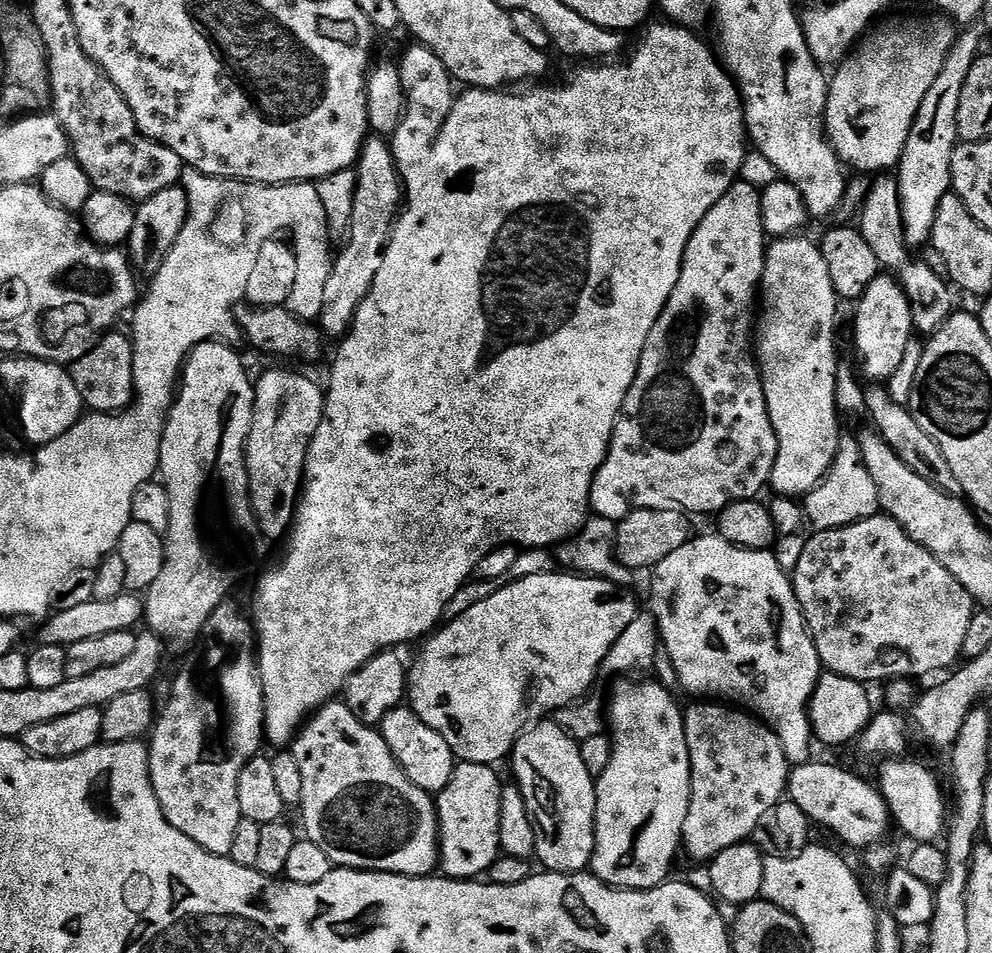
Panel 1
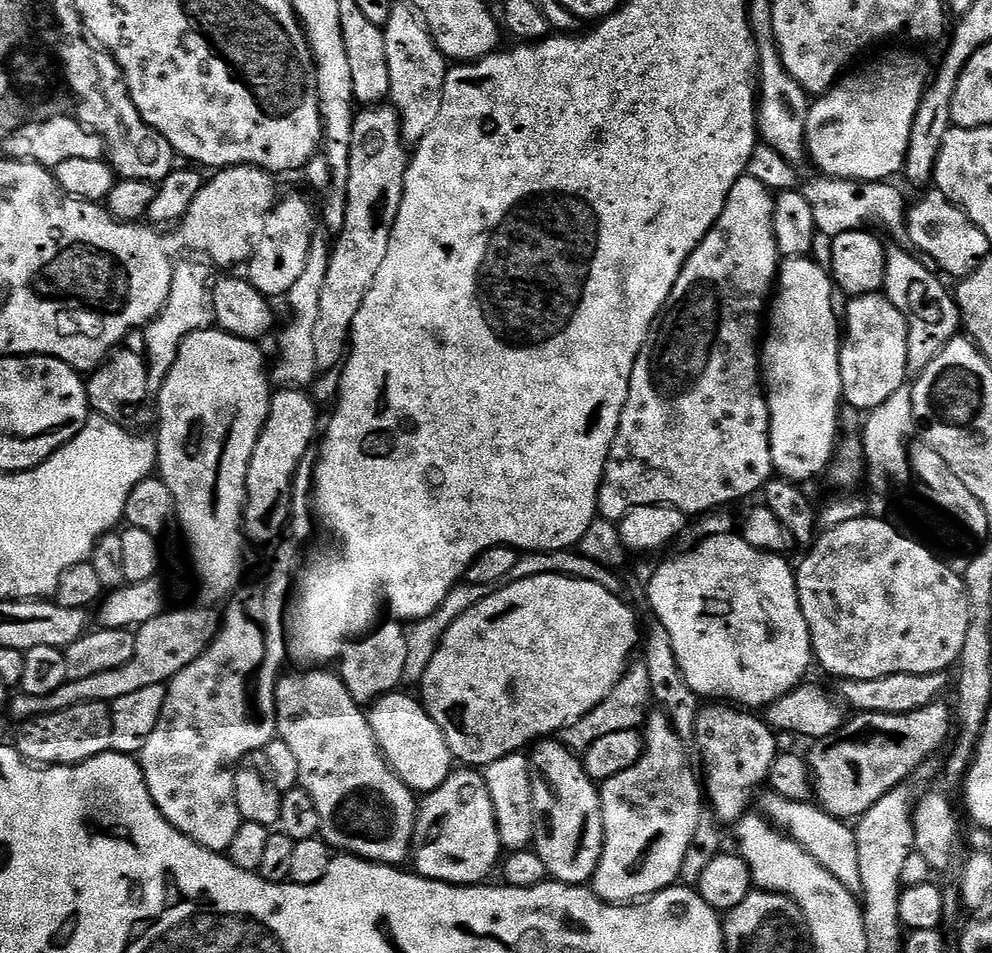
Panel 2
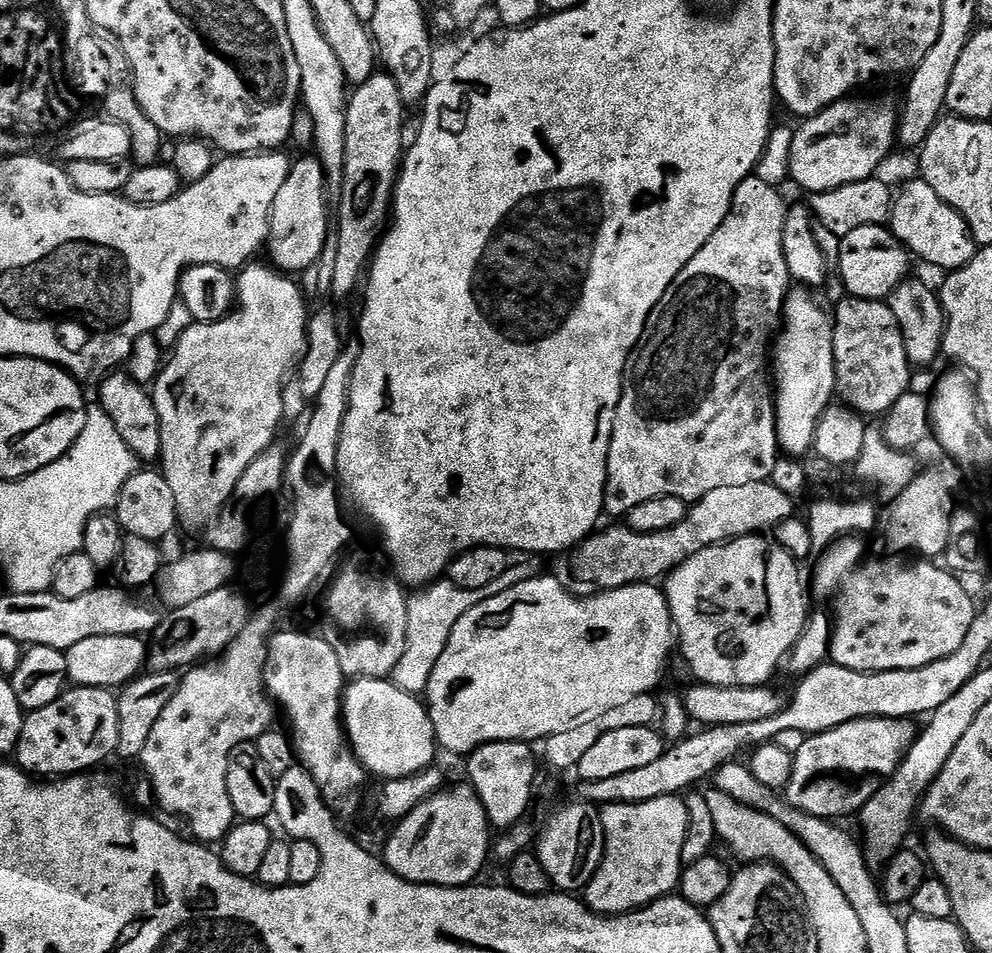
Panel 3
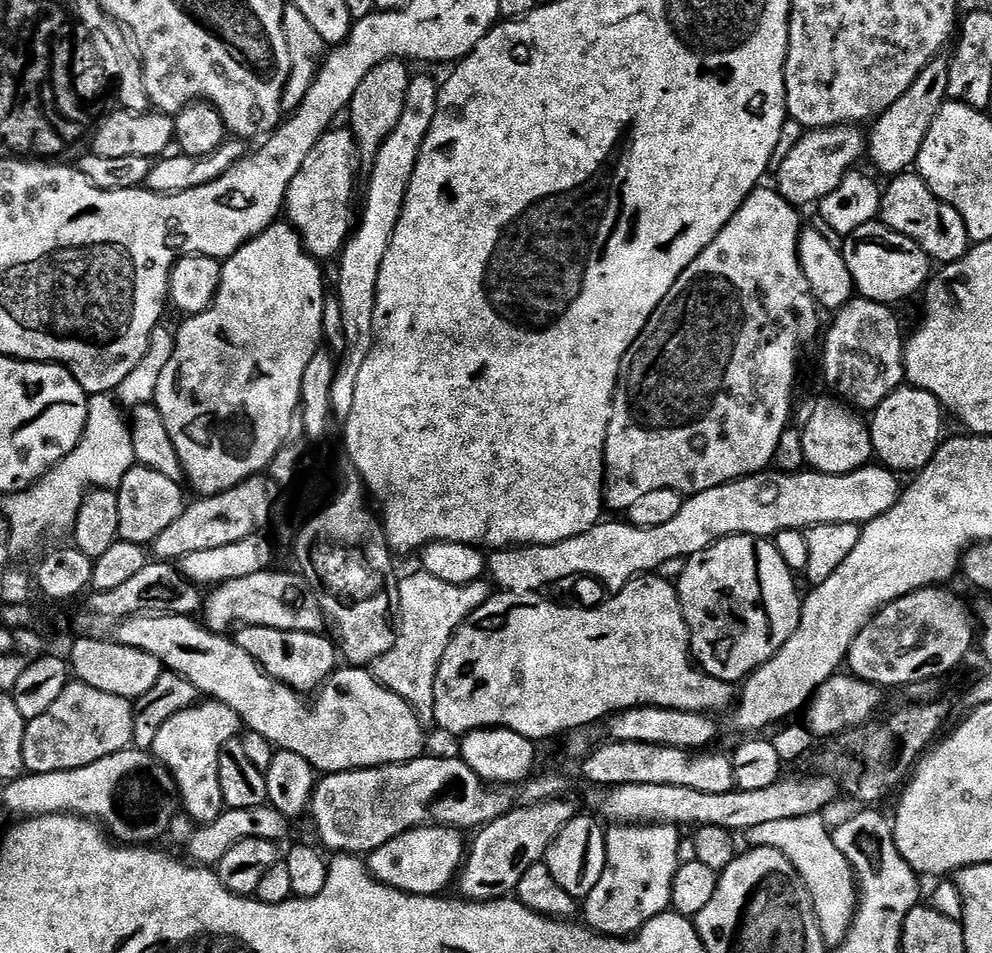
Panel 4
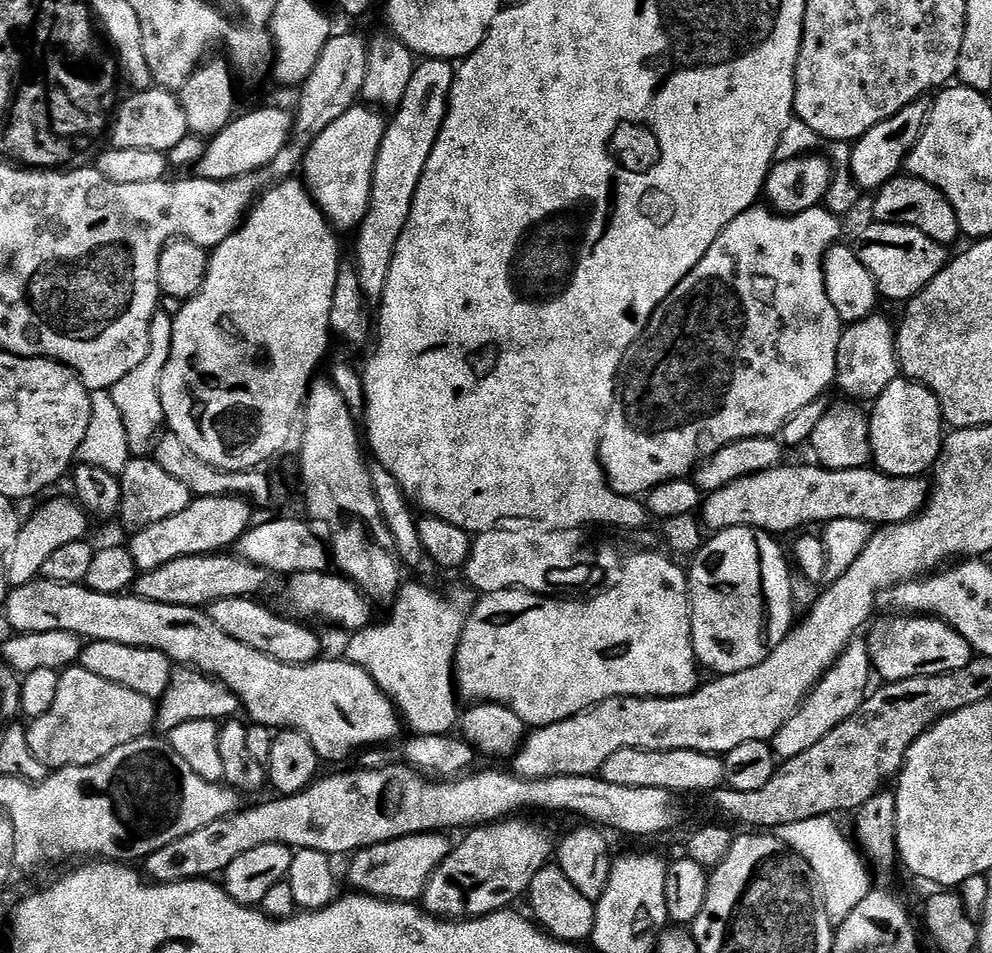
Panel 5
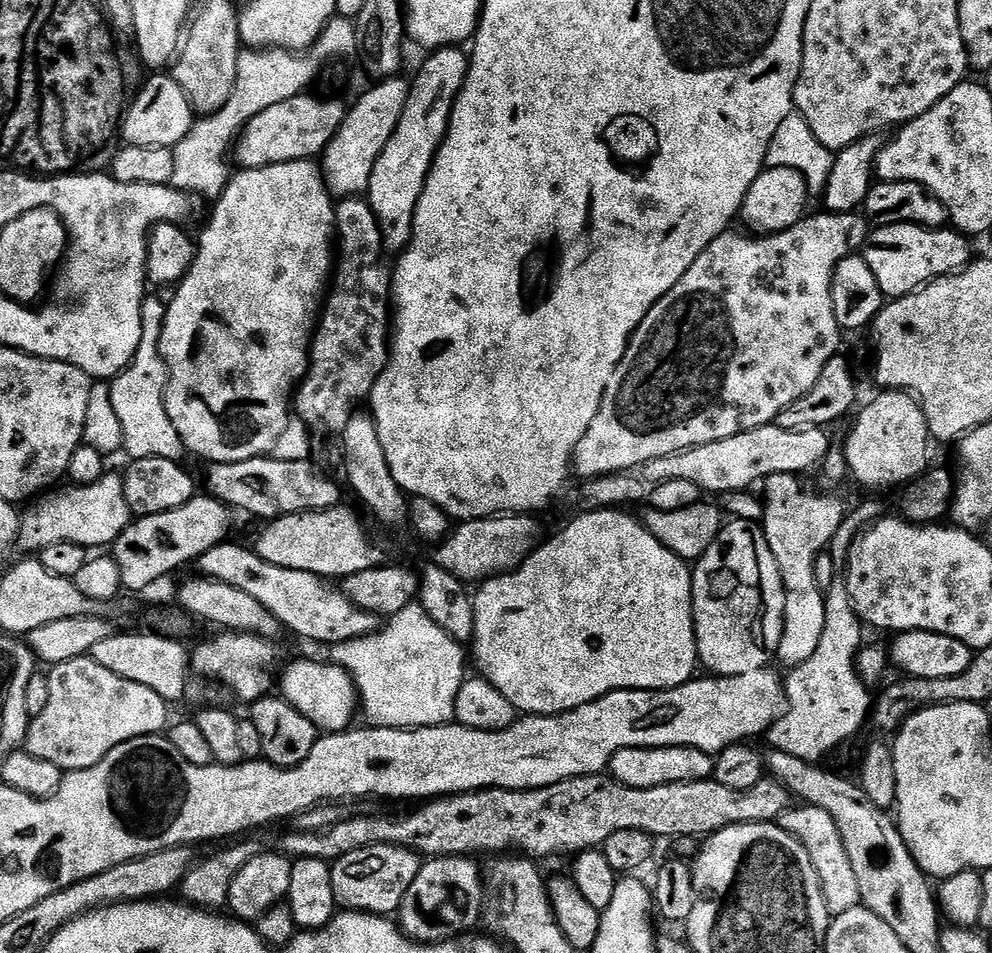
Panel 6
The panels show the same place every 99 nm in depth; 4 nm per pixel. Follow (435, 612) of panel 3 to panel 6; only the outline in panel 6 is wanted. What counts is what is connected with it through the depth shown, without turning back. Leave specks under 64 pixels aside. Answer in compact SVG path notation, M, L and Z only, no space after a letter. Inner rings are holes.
M414 602L410 606L406 606L406 610L400 610L398 614L387 617L383 621L381 627L377 628L375 632L371 632L369 636L359 636L354 638L350 642L342 642L341 644L331 645L330 656L331 663L336 667L348 673L348 677L352 679L352 687L356 689L358 697L359 707L362 709L362 716L364 716L369 725L377 728L433 728L439 724L451 724L456 718L456 699L458 698L458 690L466 679L466 673L464 673L464 656L466 660L466 652L462 649L461 643L457 640L450 638L444 630L428 614L424 607Z

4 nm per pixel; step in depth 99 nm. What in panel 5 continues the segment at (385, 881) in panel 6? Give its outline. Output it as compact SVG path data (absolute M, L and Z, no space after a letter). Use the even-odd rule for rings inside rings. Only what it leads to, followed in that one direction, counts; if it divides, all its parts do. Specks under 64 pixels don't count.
M423 832L361 848L349 859L352 861L348 864L348 880L356 887L353 889L357 893L365 896L376 896L379 900L419 901L432 872L454 847L453 841L448 841L446 837L435 832Z

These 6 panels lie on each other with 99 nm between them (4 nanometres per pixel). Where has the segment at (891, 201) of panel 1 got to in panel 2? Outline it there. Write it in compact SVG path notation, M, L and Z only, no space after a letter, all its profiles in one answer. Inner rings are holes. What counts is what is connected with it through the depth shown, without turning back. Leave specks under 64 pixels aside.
M892 246L885 251L884 257L886 274L882 292L901 312L902 318L906 318L906 366L909 377L915 378L926 370L926 366L930 366L930 362L934 362L934 358L938 358L938 354L942 354L944 347L961 331L960 308L950 288L939 280L941 277L919 255Z

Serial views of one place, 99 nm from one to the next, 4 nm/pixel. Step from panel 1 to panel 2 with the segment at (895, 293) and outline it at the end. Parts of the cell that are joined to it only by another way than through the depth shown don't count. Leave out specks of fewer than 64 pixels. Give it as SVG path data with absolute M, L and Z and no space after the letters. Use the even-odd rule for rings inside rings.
M883 294L854 296L847 303L848 313L842 316L846 327L840 341L842 400L849 408L871 410L882 406L882 402L886 402L886 398L890 398L890 394L899 388L905 387L909 379L906 318L902 318L901 312Z

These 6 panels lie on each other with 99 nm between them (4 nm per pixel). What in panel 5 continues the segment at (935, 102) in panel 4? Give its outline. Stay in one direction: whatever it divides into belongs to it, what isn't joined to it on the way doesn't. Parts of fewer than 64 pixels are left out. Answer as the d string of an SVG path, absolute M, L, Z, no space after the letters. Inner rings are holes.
M927 99L916 100L910 106L906 106L906 110L898 110L894 118L886 118L886 122L878 122L874 130L870 130L861 140L851 145L851 178L858 189L872 194L895 176L901 175L912 147L916 145L924 125L928 123L929 111L930 104Z

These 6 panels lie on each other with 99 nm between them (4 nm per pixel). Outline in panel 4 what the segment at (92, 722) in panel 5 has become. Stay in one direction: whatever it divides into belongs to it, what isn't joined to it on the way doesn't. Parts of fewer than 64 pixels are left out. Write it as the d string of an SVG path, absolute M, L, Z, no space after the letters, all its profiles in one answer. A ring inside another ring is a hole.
M69 682L45 713L27 721L26 738L22 742L24 767L29 773L50 774L90 766L90 762L98 762L98 758L106 758L129 747L132 744L133 724L133 701L118 698L118 694L106 694L106 690L94 690L94 686Z

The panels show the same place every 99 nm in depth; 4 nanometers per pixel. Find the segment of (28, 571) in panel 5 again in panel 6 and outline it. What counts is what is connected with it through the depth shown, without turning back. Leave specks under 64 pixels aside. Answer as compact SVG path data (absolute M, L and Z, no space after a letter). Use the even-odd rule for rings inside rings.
M106 472L102 478L100 478L93 484L73 485L67 487L68 488L64 490L59 489L45 493L40 499L37 499L34 503L31 503L30 505L27 505L25 507L25 510L21 513L20 517L20 528L16 543L18 550L20 548L22 551L24 551L24 554L39 554L43 549L48 548L48 546L57 545L58 542L70 542L71 545L82 545L86 550L96 550L92 548L96 548L98 546L104 546L104 548L106 548L109 547L113 543L113 541L115 541L117 537L119 537L121 533L123 533L125 529L128 528L128 525L130 525L130 523L132 522L133 515L129 510L129 503L126 502L125 498L124 479L119 473L117 473L116 475L112 474L112 472Z

